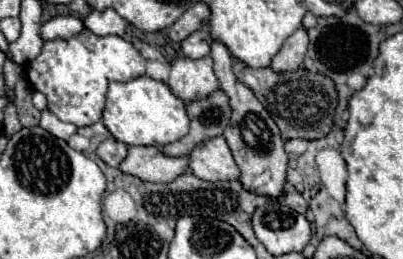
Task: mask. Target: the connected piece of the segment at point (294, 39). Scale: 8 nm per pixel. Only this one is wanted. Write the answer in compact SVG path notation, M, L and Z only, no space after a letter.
M305 28L295 30L285 40L283 48L279 50L279 54L273 58L271 68L275 72L295 72L303 64L303 58L305 58L305 52L307 52L307 44L309 44L309 38L307 38Z

